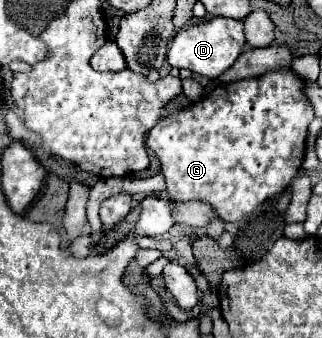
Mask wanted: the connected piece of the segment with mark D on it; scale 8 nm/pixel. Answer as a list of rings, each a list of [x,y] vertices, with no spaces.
[[[211,18],[209,22],[201,22],[201,24],[179,30],[169,46],[167,62],[173,68],[187,68],[195,74],[201,74],[207,78],[217,78],[233,66],[233,62],[239,58],[239,54],[243,50],[243,44],[245,44],[245,38],[243,38],[241,20]]]

